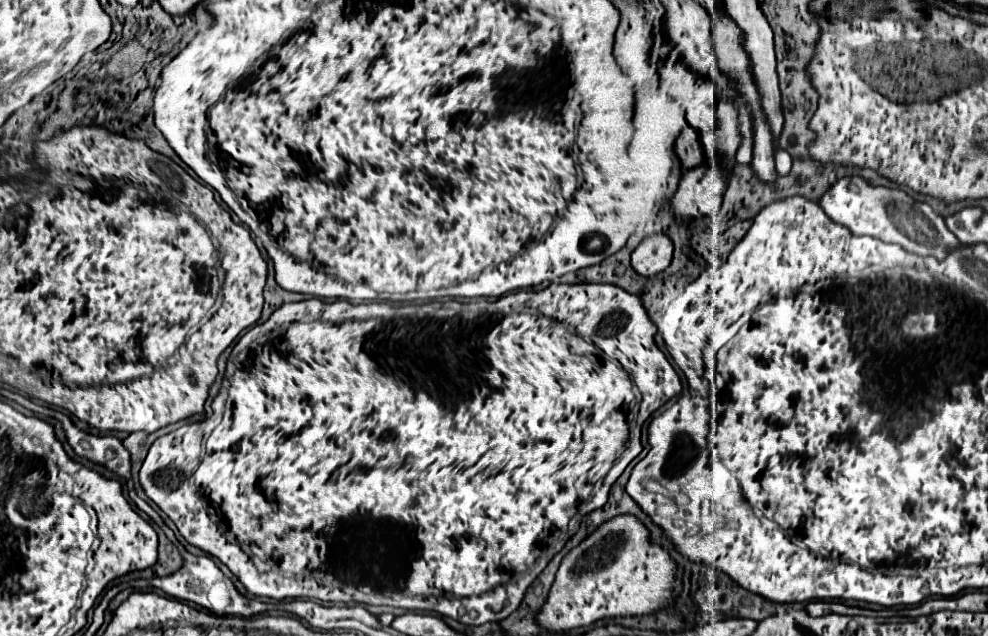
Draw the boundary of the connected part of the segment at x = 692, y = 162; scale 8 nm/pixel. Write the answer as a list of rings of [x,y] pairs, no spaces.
[[[682,122],[682,130],[676,138],[676,154],[678,154],[684,170],[698,166],[706,160],[704,146],[702,146],[702,140],[698,136],[698,130],[694,130],[688,122]]]

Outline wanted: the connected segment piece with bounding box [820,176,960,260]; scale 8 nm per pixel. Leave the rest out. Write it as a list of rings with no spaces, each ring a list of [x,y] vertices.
[[[844,176],[830,184],[820,198],[820,206],[834,222],[850,228],[852,234],[866,234],[884,242],[894,242],[904,250],[916,252],[920,256],[936,256],[942,260],[950,248],[960,246],[958,238],[946,228],[944,218],[938,216],[930,204],[914,200],[904,190],[900,194],[886,186],[872,186],[862,176]]]

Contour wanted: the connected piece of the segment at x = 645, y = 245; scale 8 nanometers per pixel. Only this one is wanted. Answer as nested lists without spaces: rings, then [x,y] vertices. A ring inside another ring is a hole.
[[[666,234],[646,236],[632,252],[632,266],[642,276],[654,276],[662,272],[672,260],[672,240]]]

